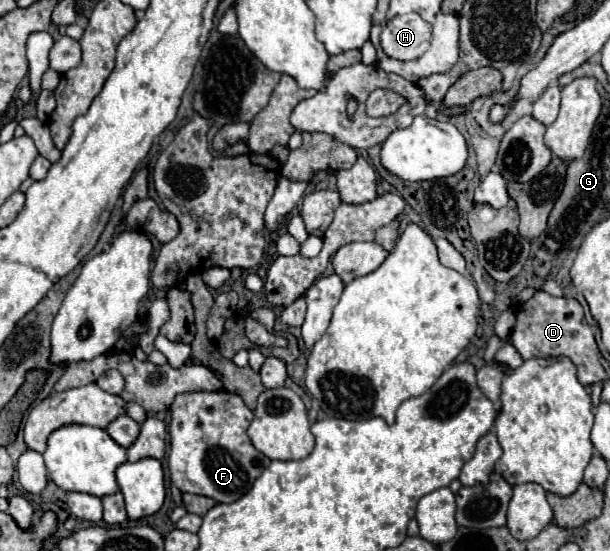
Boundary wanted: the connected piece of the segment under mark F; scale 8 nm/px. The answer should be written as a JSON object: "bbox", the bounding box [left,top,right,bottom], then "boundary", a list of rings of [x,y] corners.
{"bbox":[168,389,270,503],"boundary":[[[226,389],[180,393],[170,405],[170,413],[168,471],[180,491],[232,503],[246,495],[256,477],[270,465],[270,459],[252,445],[246,433],[254,413],[238,393]]]}

